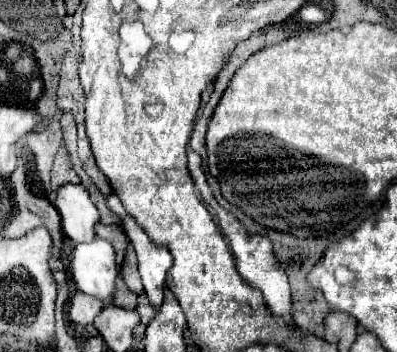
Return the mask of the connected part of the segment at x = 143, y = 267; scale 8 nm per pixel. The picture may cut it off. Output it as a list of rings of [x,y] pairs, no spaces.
[[[115,194],[107,196],[107,204],[109,208],[123,220],[123,228],[125,234],[131,238],[135,252],[137,252],[137,262],[139,262],[139,274],[143,280],[143,288],[147,298],[151,300],[151,304],[155,308],[161,306],[163,302],[163,282],[165,282],[165,274],[171,268],[173,260],[171,254],[165,246],[155,244],[145,230],[135,222],[133,216],[129,216],[121,204],[121,200]]]

